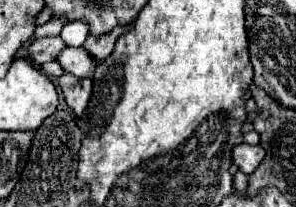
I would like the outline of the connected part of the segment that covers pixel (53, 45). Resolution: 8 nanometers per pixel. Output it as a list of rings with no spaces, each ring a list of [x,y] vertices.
[[[45,36],[45,38],[35,40],[35,42],[29,46],[29,54],[33,56],[35,64],[41,66],[41,64],[45,64],[45,62],[57,60],[59,52],[61,52],[65,46],[67,46],[67,44],[61,40],[61,36]]]

